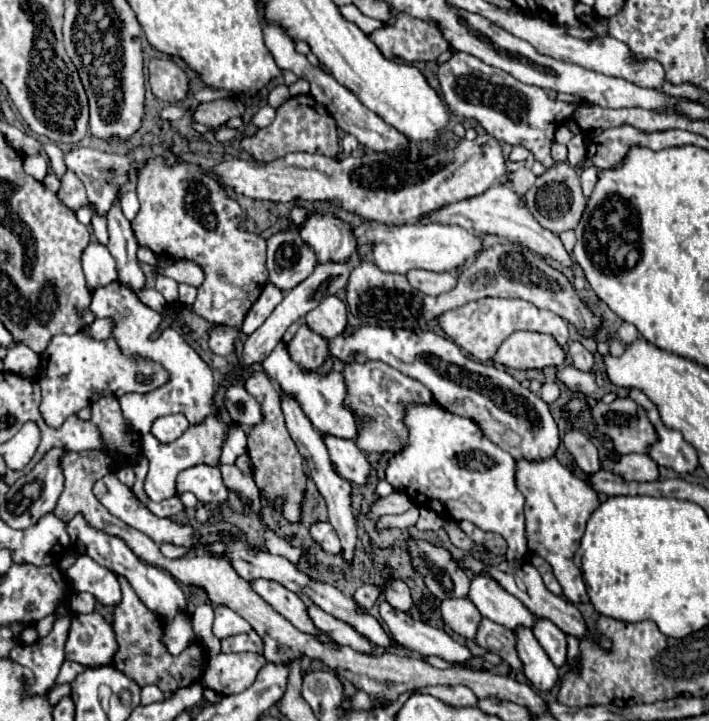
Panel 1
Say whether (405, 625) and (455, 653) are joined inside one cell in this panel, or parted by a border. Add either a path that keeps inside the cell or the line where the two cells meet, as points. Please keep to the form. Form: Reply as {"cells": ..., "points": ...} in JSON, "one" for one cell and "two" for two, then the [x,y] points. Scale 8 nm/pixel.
{"cells":"one","points":[[411,635]]}

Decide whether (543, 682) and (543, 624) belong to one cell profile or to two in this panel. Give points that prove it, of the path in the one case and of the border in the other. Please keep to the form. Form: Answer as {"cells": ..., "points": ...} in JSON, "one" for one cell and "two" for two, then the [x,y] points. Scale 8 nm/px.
{"cells":"two","points":[[532,630],[533,636],[536,636],[541,648],[544,648],[544,651],[548,654],[549,660],[559,668]]}

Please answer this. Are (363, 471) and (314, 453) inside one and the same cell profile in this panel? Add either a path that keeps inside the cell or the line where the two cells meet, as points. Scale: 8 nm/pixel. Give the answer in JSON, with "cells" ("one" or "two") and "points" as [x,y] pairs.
{"cells":"two","points":[[324,436],[325,448],[328,448],[328,453],[336,473],[355,487]]}

